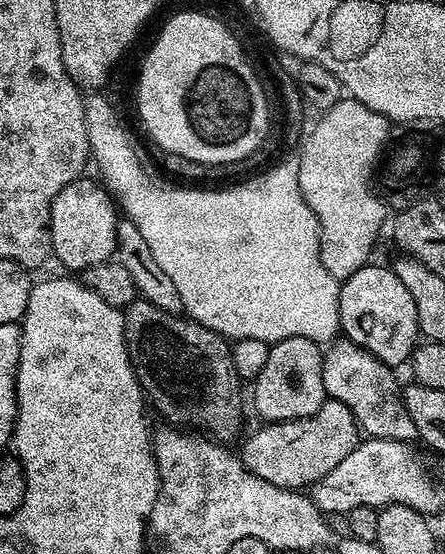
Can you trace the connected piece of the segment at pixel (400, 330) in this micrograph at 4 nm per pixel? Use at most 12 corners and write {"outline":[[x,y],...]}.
{"outline":[[393,268],[341,279],[338,325],[385,366],[420,342],[416,303]]}

